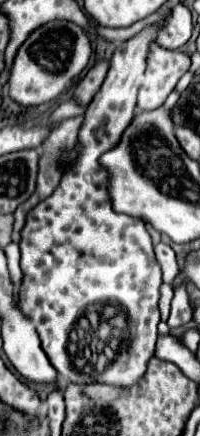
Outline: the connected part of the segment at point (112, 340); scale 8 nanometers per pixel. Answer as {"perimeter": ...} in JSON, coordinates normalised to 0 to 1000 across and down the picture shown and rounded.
{"perimeter":[[[835,37],[585,106],[525,188],[435,243],[385,326],[395,358],[365,385],[305,408],[285,436],[145,486],[135,514],[105,528],[95,564],[125,638],[95,665],[95,702],[165,734],[245,830],[345,876],[515,876],[635,890],[725,858],[735,830],[775,807],[785,743],[805,734],[785,706],[795,656],[815,647],[805,615],[715,505],[675,505],[665,495],[595,491],[555,477],[535,394],[495,381],[495,358],[595,326],[615,298],[665,275],[685,211],[735,161],[735,119],[795,78],[795,64],[825,60],[825,46]]]}

